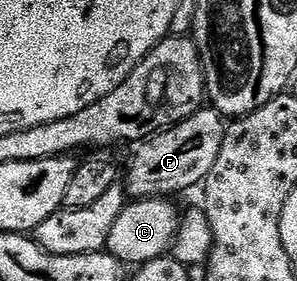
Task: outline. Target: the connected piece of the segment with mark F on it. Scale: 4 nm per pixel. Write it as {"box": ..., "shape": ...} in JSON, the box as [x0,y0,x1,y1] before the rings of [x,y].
{"box":[125,107,224,199],"shape":[[[204,107],[173,128],[148,137],[136,148],[139,150],[136,151],[131,166],[125,169],[125,192],[128,198],[167,199],[175,195],[171,193],[183,193],[194,185],[195,188],[202,186],[209,171],[213,171],[213,163],[217,163],[217,155],[221,155],[224,128],[224,118],[220,117],[214,109]]]}

